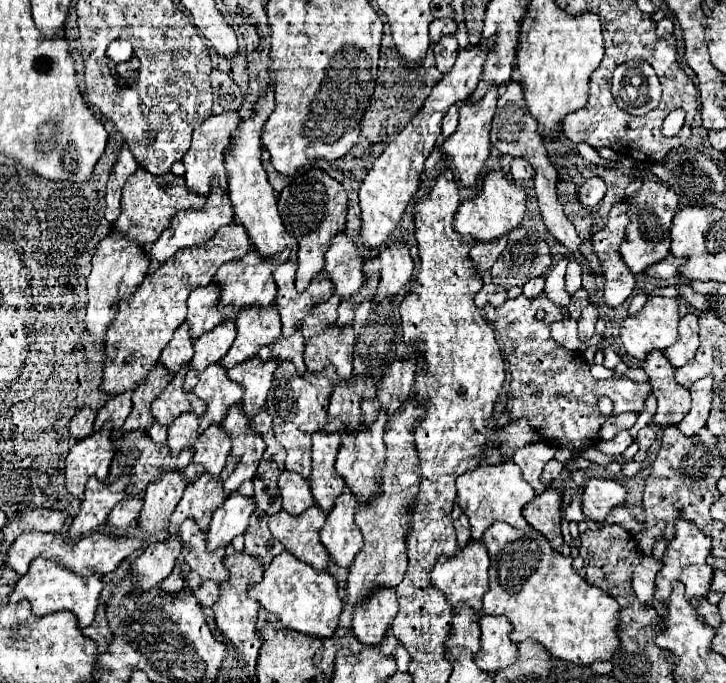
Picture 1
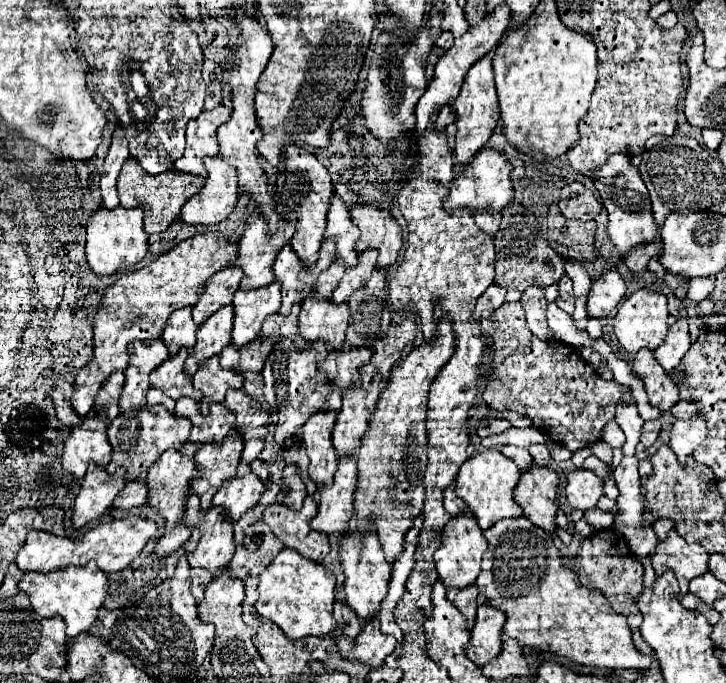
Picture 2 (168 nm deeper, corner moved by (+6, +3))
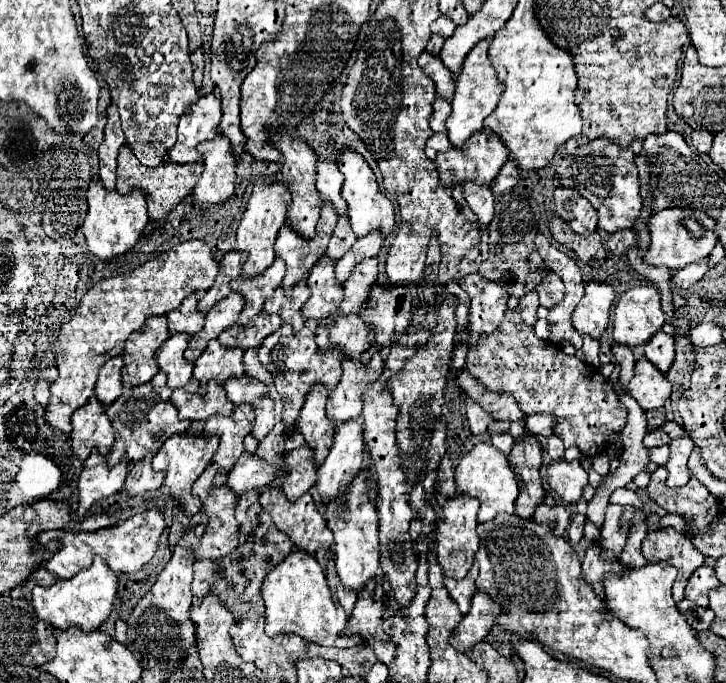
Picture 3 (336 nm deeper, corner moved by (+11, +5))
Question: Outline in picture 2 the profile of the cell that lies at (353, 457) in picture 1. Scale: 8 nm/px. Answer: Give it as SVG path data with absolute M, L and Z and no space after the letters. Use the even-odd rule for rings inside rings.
M375 374L369 390L353 386L343 394L343 406L337 414L333 428L333 446L337 456L351 456L361 446L361 438L369 428L373 410L377 408L377 398L381 394L381 376Z

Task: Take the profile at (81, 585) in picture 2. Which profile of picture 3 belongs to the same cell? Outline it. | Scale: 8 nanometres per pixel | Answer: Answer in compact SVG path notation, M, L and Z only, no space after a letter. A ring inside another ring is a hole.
M96 556L88 570L80 570L76 576L68 580L58 580L50 588L36 586L32 592L32 606L36 610L38 620L44 620L54 628L62 630L72 624L80 626L84 632L94 632L110 616L116 600L116 590L118 590L118 574L108 568L102 556Z

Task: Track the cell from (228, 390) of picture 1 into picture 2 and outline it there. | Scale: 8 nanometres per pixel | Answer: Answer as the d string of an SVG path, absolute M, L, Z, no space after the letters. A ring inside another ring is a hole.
M219 358L205 360L193 376L193 388L203 392L201 414L207 414L209 404L223 402L227 390L233 390L233 388L237 390L241 386L243 386L241 374L237 374L233 370L223 370L219 366Z

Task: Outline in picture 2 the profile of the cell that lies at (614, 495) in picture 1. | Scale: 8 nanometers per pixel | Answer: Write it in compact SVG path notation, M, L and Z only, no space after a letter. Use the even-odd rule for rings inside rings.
M575 470L567 476L567 500L577 510L595 508L603 496L603 480L591 470Z

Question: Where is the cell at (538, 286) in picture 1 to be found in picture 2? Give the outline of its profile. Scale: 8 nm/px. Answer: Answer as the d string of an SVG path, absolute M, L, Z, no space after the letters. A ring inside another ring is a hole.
M529 286L529 290L525 290L521 296L521 306L525 310L529 330L541 340L551 340L553 334L551 334L547 320L545 320L547 298L545 298L543 288L541 286Z

